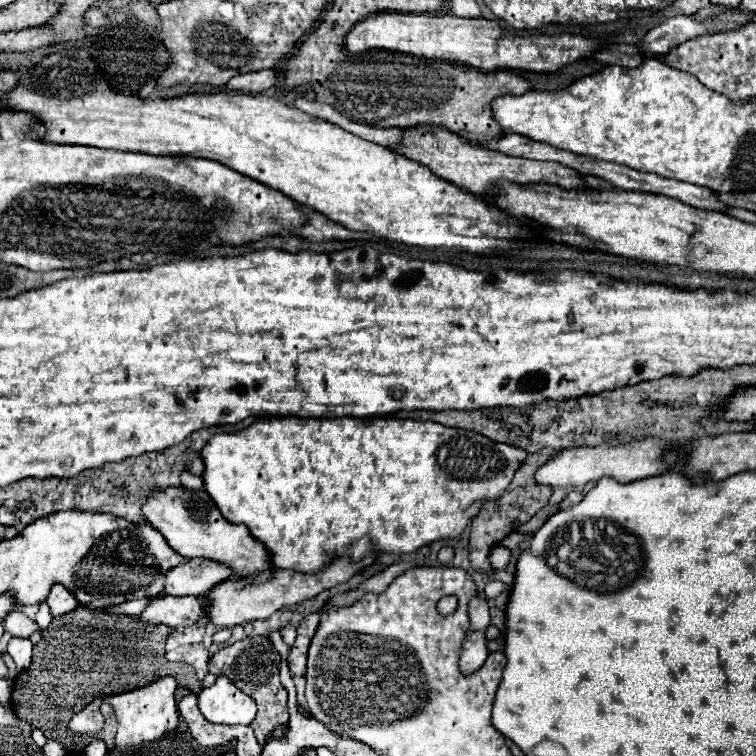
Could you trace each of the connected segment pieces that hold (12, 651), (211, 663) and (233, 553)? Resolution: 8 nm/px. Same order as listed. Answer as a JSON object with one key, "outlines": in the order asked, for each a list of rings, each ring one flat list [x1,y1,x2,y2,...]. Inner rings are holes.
{"outlines":[[[12,637,8,641,8,655,18,665,18,671,26,671,30,667,30,659,32,659,32,643,30,643,30,639]],[[246,637,220,649,208,659,208,671,212,675,226,675,242,693,250,695,256,701,258,713,250,727,254,729,254,735,260,745,266,743,266,739,276,727,288,723,288,693,278,681,278,661,280,655,274,651,268,637]],[[186,487,152,489,142,505,142,515,154,529,158,529,166,537,168,545,182,557,188,559,204,557,224,563,232,567,236,577,246,577,250,573,272,569,264,545,248,533,246,525,234,525,226,521,204,489,200,491,190,491]]]}

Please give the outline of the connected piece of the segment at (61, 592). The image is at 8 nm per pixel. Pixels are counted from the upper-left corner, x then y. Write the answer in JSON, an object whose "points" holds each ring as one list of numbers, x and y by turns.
{"points":[[54,585,46,603,50,605,50,613,54,617,58,615,64,615,64,613,70,613,72,609,78,607,78,601,74,599,74,595,70,591,64,589,64,585]]}

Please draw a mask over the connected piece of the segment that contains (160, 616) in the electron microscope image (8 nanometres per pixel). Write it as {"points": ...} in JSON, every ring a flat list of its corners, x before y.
{"points":[[162,597,154,599,144,613,138,617,144,625,168,625,168,627,190,627,206,617,206,601,204,597]]}

